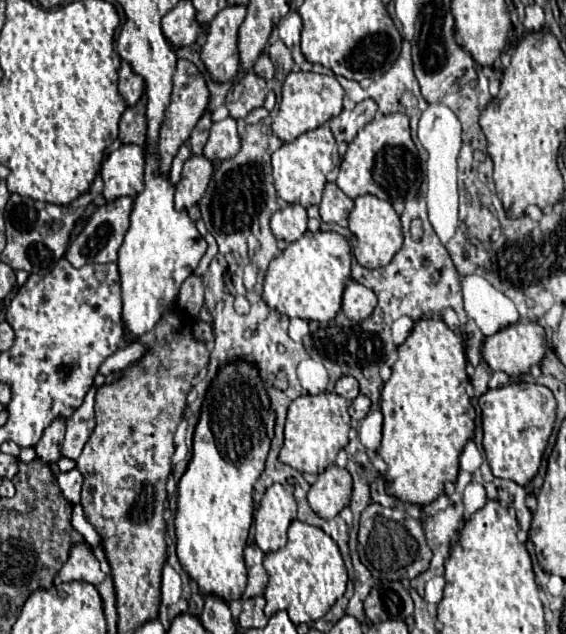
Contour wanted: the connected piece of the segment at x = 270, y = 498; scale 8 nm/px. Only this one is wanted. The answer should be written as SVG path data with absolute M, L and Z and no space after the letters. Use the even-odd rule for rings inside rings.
M280 483L266 489L254 515L256 545L264 551L276 551L286 545L286 529L296 519L296 501Z

